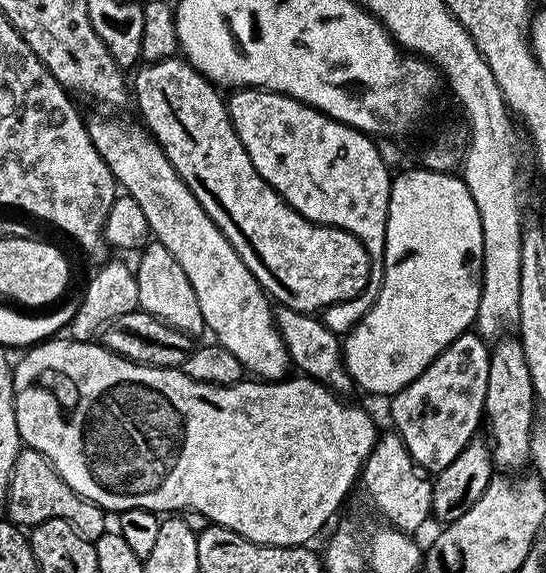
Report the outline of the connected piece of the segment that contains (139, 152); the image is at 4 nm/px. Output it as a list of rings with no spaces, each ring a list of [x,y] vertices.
[[[109,116],[88,117],[87,127],[91,142],[95,150],[99,150],[103,162],[107,162],[113,179],[127,195],[135,198],[135,202],[139,202],[139,207],[143,209],[143,214],[147,217],[152,239],[158,244],[167,246],[167,250],[171,250],[171,255],[175,257],[175,262],[183,266],[183,274],[187,274],[195,290],[195,298],[199,298],[199,310],[203,310],[206,329],[210,333],[213,331],[212,339],[222,344],[227,350],[231,350],[231,354],[239,358],[242,369],[246,373],[265,382],[286,379],[288,372],[285,371],[290,371],[291,365],[285,343],[277,329],[277,317],[270,297],[255,278],[255,274],[247,270],[243,258],[235,254],[231,242],[227,242],[227,238],[217,229],[215,222],[211,222],[203,206],[199,206],[195,194],[191,194],[183,178],[179,178],[179,174],[171,166],[160,144],[144,127],[136,128],[133,124],[112,120]]]

